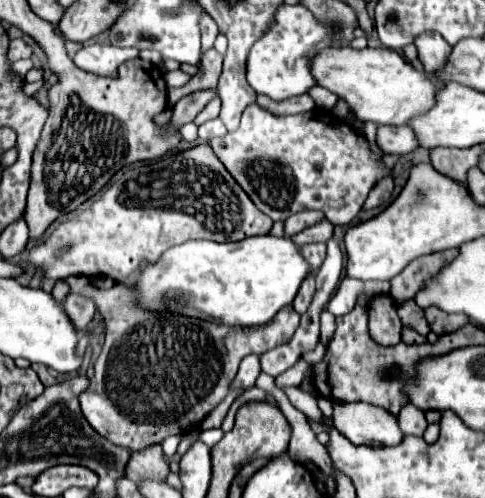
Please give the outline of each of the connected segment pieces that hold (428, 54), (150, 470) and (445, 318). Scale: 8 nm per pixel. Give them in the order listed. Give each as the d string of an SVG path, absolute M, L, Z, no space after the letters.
M435 32L419 34L415 38L415 46L419 52L419 60L425 66L427 74L441 70L451 52L451 46L443 40L441 34L435 34Z
M149 446L141 452L131 452L131 460L127 462L125 476L133 482L139 478L153 478L165 480L169 472L169 464L163 460L161 446Z
M427 308L425 318L427 318L431 330L437 336L453 332L453 330L459 330L459 326L469 322L469 318L465 314L447 314L447 312L441 312L439 308Z

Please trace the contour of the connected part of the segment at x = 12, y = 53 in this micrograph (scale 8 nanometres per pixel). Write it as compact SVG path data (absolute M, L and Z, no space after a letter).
M15 39L10 41L7 56L11 62L17 62L19 58L29 58L33 54L33 50L31 50L31 46L24 42L22 39Z

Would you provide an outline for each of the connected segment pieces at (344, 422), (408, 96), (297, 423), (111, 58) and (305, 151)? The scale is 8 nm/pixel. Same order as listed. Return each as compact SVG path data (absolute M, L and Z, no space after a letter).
M333 404L333 426L353 444L395 446L403 440L397 418L371 404Z
M325 48L311 60L311 74L319 86L345 100L349 110L365 122L409 124L411 118L427 112L435 104L437 86L425 72L417 72L399 52L389 48Z
M265 372L259 374L259 380L255 384L257 388L265 390L267 394L271 394L275 398L275 402L279 404L279 408L285 412L285 418L289 420L291 428L293 428L293 436L291 436L291 442L289 442L289 458L299 462L299 464L315 464L315 466L321 466L325 472L327 472L327 466L331 466L327 460L327 452L325 452L325 446L317 442L313 430L309 428L309 422L307 422L307 416L303 412L299 412L287 398L287 394L283 390L279 390L273 382L271 376L267 376Z
M91 44L91 46L83 46L81 50L77 50L73 56L73 62L77 66L81 66L83 70L115 76L117 68L123 62L137 58L137 56L139 56L137 48L117 48L117 46L105 46L105 44Z
M249 104L243 110L239 130L223 136L223 140L213 140L211 148L239 186L249 194L253 204L271 220L287 220L287 216L301 210L321 210L331 224L349 224L361 210L369 190L379 178L383 178L383 170L377 166L377 156L365 138L357 136L345 120L341 122L321 108L295 116L275 116L259 104Z

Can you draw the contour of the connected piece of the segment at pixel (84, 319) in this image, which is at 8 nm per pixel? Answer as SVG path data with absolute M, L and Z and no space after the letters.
M69 294L63 302L63 310L67 312L71 324L75 324L75 330L83 332L95 314L95 302L79 294Z

